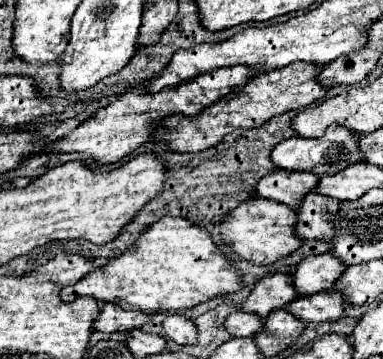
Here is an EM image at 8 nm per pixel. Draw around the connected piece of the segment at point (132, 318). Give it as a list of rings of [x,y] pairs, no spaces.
[[[104,303],[98,319],[94,321],[96,331],[114,333],[114,331],[132,331],[142,327],[148,321],[148,313],[144,311],[124,311],[116,303]]]

